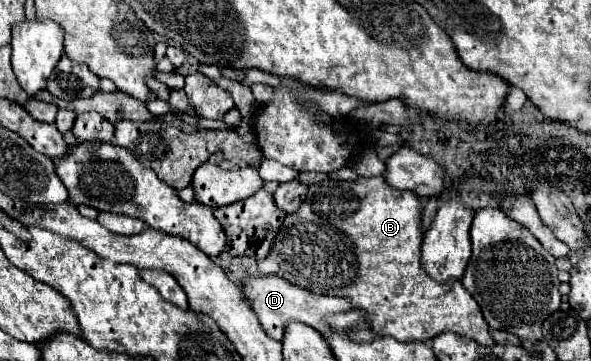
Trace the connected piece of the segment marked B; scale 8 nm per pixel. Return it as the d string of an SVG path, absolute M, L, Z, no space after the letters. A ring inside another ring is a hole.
M359 177L355 181L323 181L309 185L305 203L285 217L275 235L271 253L257 263L261 275L279 275L301 289L347 297L351 303L369 313L371 331L377 335L389 335L403 343L431 341L443 331L469 337L479 345L493 345L489 325L485 323L479 305L461 285L451 279L447 283L433 281L421 267L421 227L419 227L419 197L409 191L391 189L383 177Z

